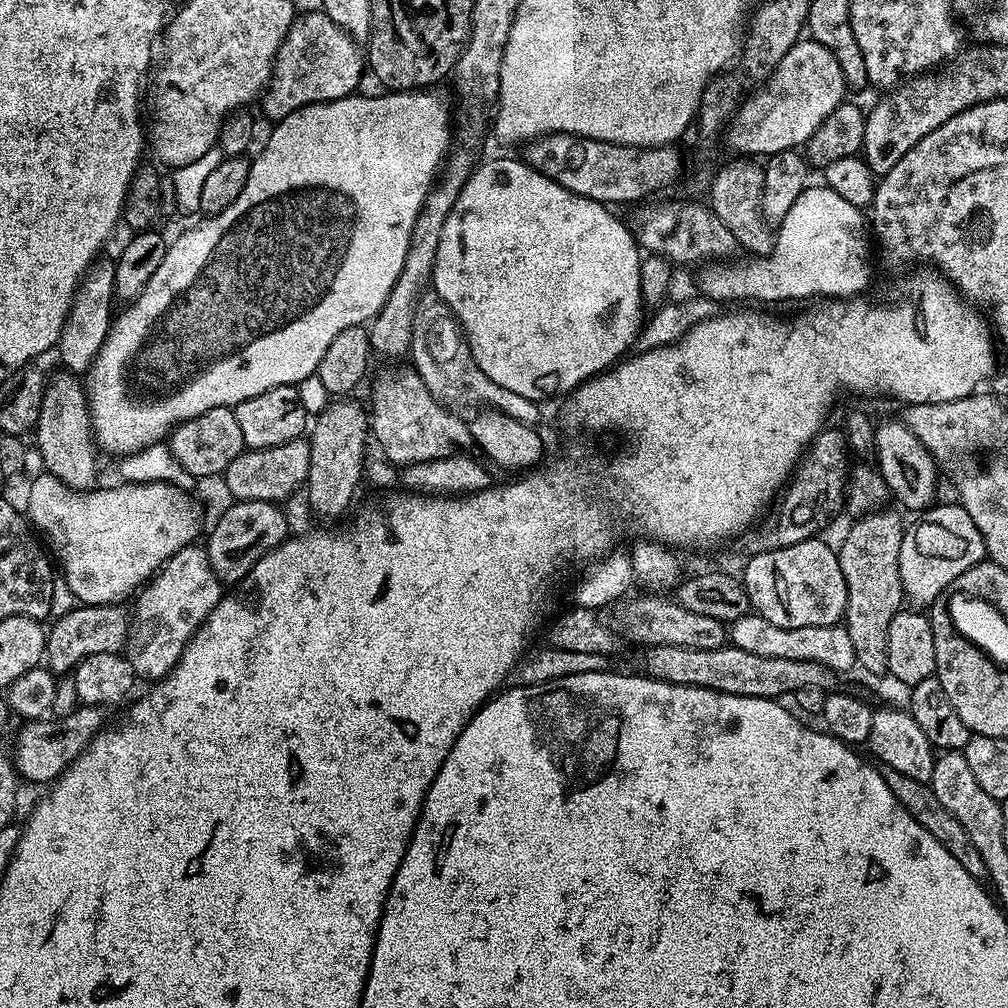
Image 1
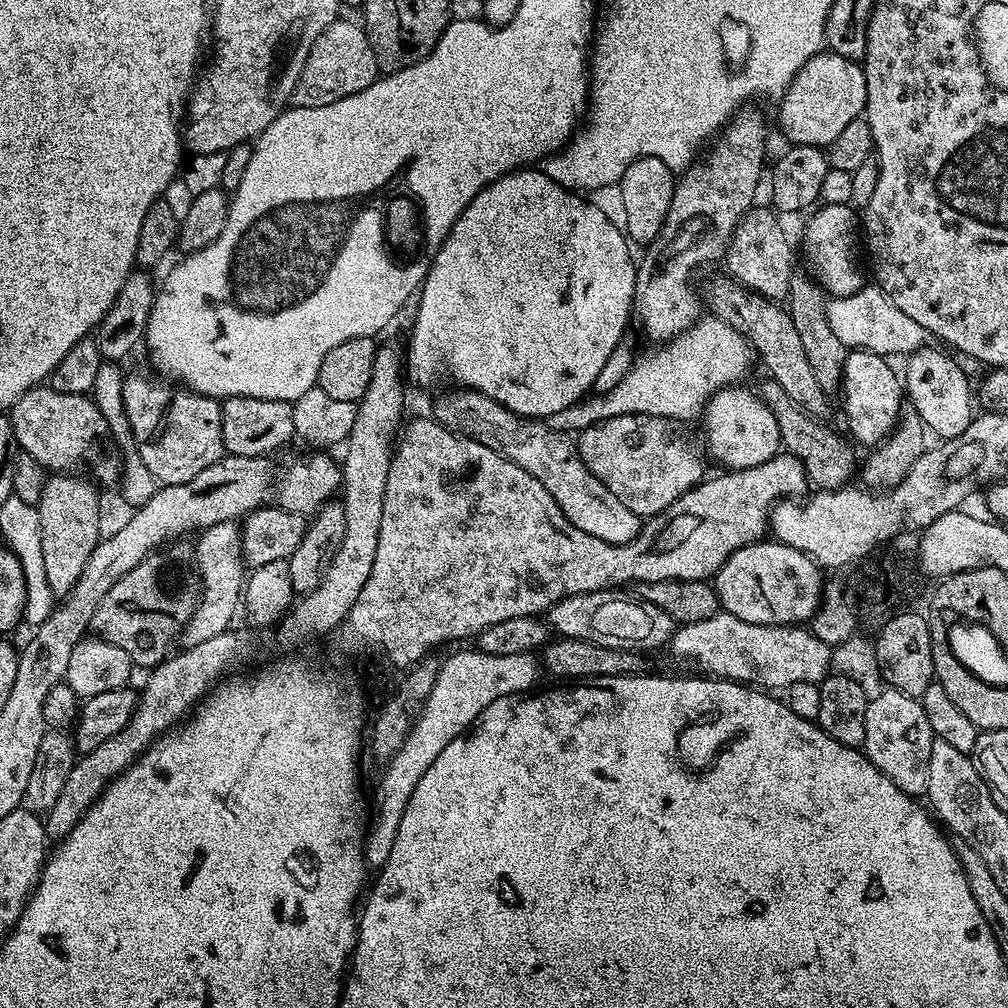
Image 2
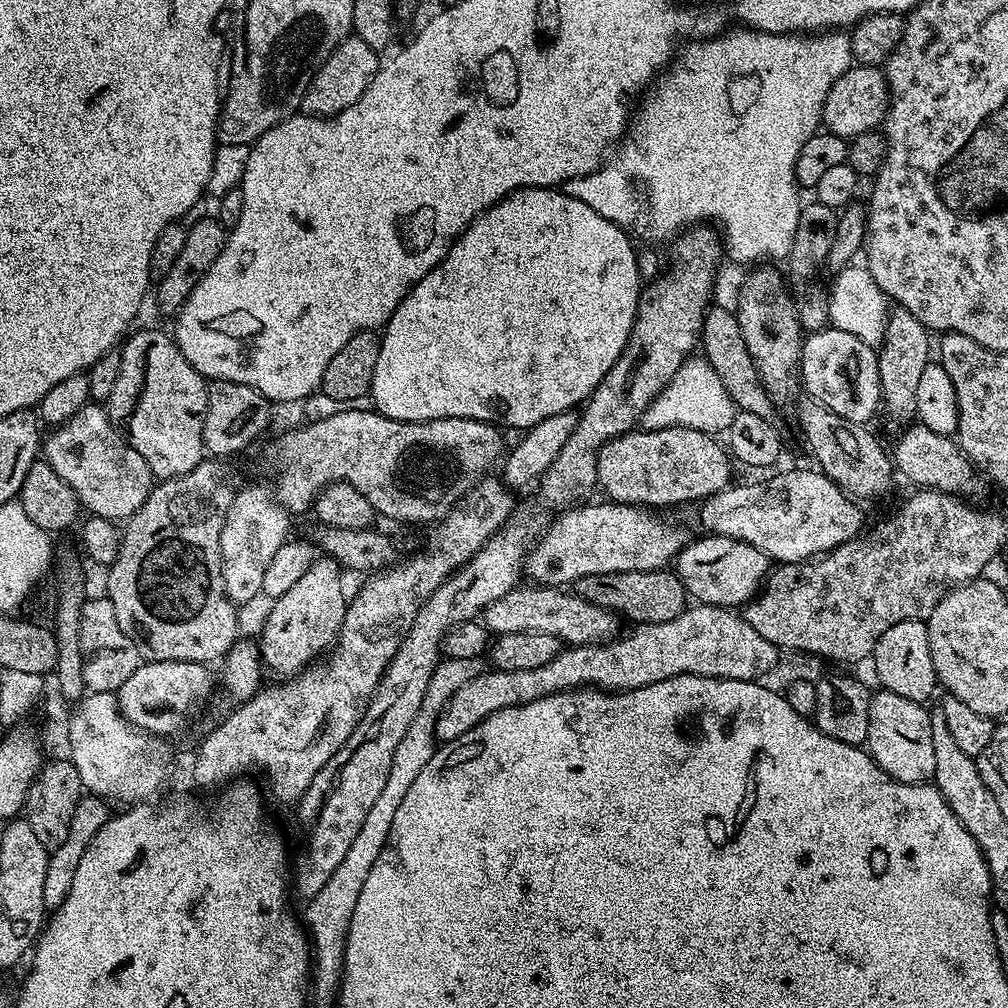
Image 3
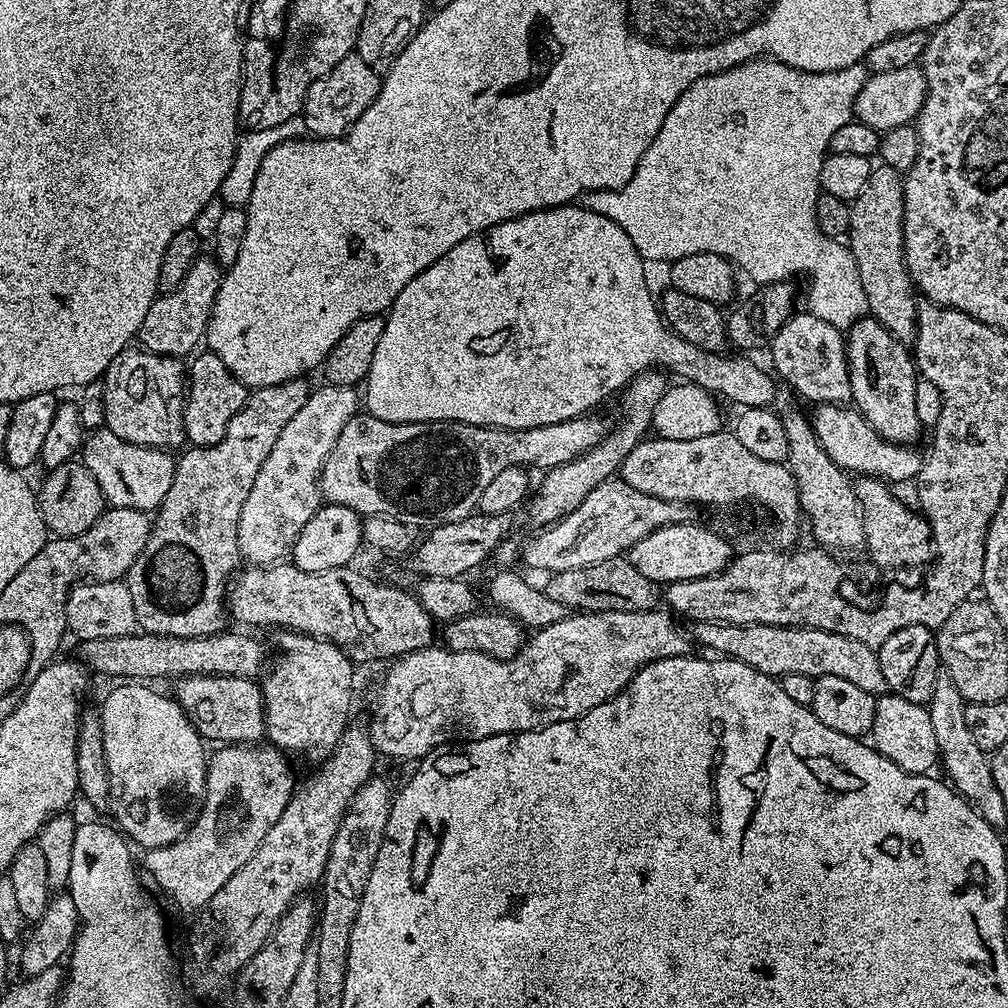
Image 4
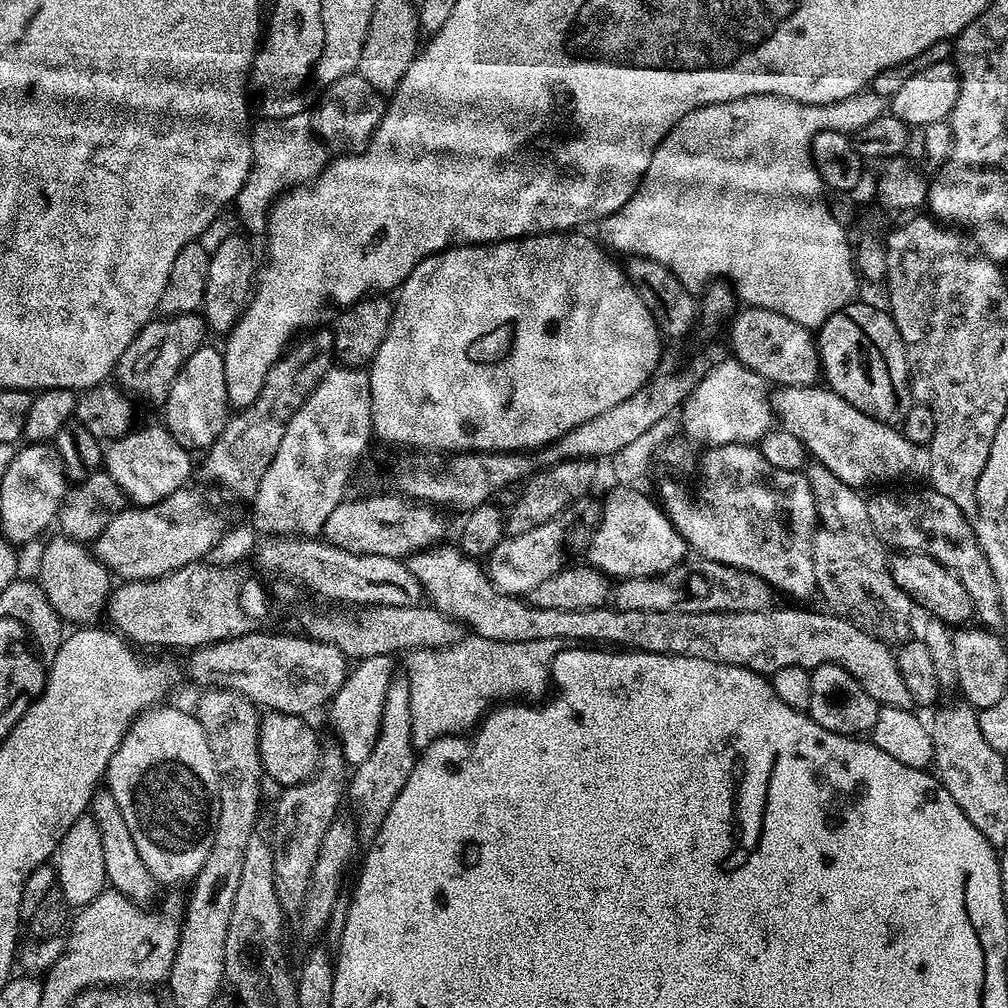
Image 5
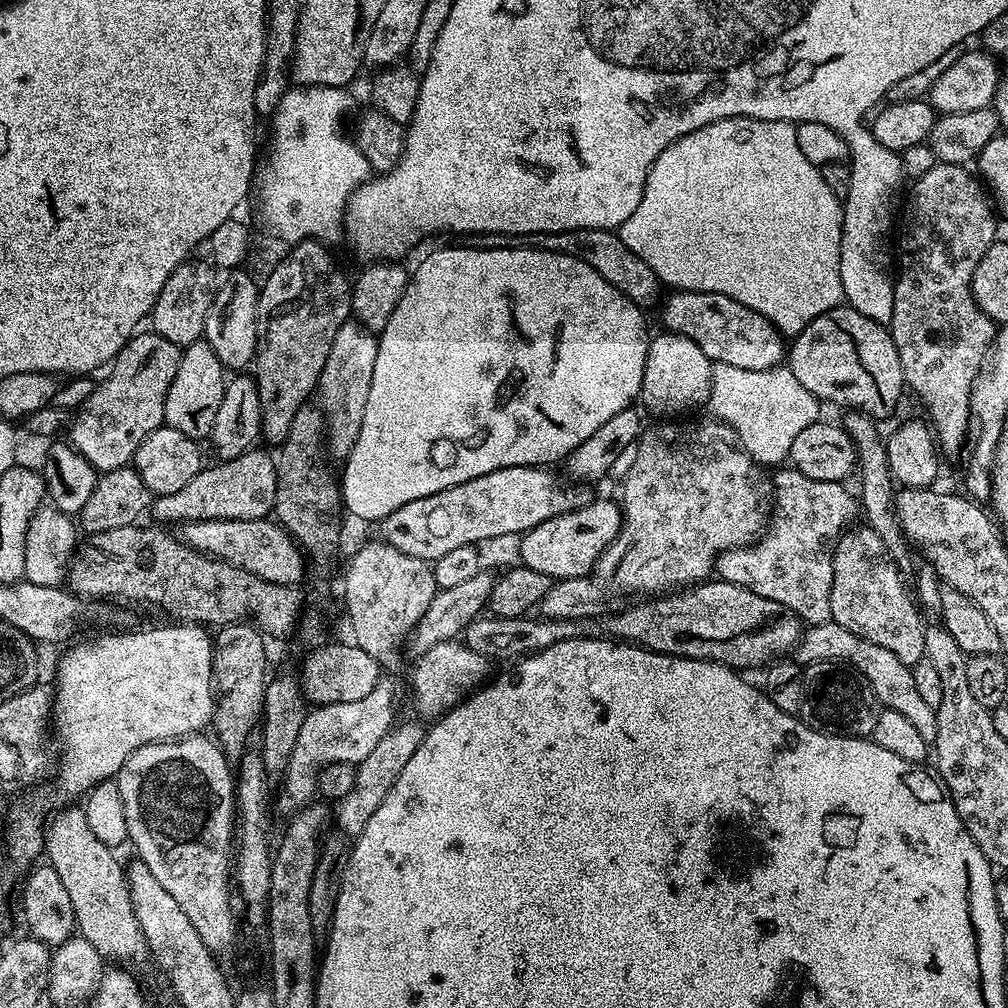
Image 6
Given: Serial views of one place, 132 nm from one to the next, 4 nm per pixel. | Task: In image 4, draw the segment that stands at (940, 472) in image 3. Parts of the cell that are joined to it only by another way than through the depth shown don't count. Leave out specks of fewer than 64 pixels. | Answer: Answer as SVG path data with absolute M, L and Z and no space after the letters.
M871 318L856 320L846 332L851 403L883 440L912 446L922 433L918 414L914 411L918 373L909 349L907 352L904 348L907 347Z

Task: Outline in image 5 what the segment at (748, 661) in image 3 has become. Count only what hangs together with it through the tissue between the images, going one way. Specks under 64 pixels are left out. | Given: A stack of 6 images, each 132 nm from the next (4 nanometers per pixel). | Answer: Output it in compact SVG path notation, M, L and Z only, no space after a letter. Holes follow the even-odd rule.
M468 634L449 648L413 651L407 657L406 669L410 682L413 748L423 750L444 736L475 729L497 702L508 702L513 698L543 701L549 695L552 659L557 659L561 647L558 640L494 642L490 638ZM375 656L359 661L347 674L347 680L330 701L332 728L336 731L338 746L344 752L345 761L355 766L366 762L366 754L376 741L382 718L382 706L386 702L386 690L391 682L393 661L387 656Z

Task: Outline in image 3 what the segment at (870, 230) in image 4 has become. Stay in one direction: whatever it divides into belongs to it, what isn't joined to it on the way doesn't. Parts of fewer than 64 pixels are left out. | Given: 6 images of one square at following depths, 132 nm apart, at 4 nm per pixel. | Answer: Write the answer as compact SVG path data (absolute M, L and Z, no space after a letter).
M893 307L888 314L888 325L884 331L884 343L878 348L878 374L880 375L880 394L882 408L896 420L912 422L917 419L918 381L922 379L922 370L930 362L928 356L929 329L925 328L910 310Z

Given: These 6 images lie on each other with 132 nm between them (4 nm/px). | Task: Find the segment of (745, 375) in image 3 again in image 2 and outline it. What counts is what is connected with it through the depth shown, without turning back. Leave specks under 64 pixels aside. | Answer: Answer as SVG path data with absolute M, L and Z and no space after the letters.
M768 378L765 381L765 384L758 388L758 392L767 402L768 409L776 416L783 451L789 456L796 456L802 462L804 472L807 473L809 481L817 489L827 490L851 485L858 472L858 456L856 460L855 452L857 449L847 439L844 441L834 429L827 428L824 422L817 417L803 412L788 397L786 390L782 390L782 386L778 386L776 380Z

